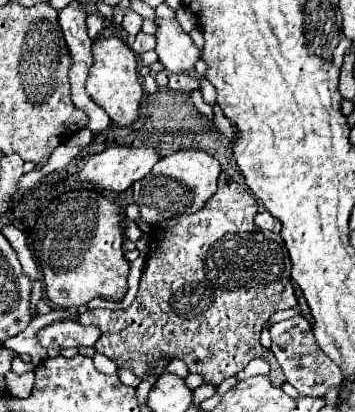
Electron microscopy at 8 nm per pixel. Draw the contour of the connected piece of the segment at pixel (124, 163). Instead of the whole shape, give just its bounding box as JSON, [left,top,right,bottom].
[69,144,161,192]

